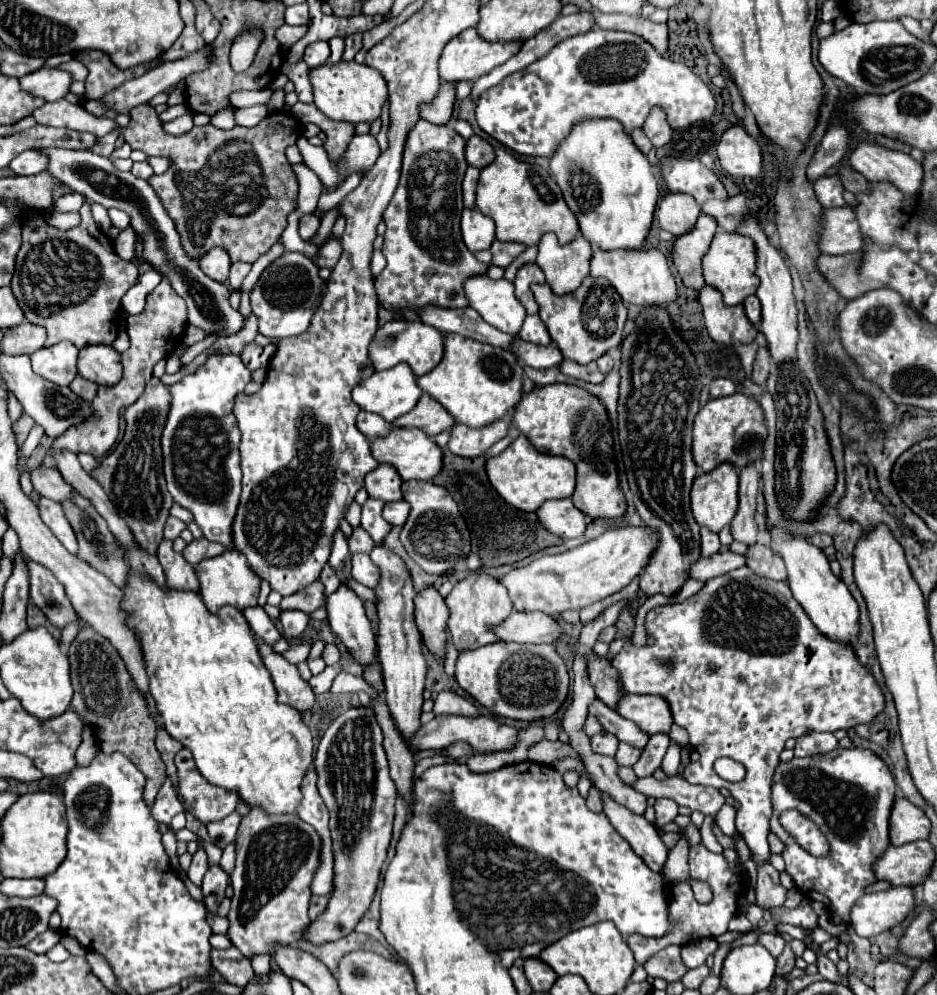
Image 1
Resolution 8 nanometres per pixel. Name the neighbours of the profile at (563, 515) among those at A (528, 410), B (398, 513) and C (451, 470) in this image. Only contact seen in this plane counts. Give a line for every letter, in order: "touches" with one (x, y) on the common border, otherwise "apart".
A: touches (577, 507)
B: apart
C: touches (545, 527)

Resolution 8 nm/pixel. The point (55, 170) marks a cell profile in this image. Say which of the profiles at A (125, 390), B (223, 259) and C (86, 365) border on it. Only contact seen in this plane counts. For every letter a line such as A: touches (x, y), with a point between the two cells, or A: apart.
A: touches (180, 296)
B: touches (209, 276)
C: apart

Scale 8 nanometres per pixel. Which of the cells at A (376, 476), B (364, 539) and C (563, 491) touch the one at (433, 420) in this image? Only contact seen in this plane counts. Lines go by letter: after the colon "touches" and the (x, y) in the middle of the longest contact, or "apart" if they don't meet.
A: apart
B: apart
C: apart

